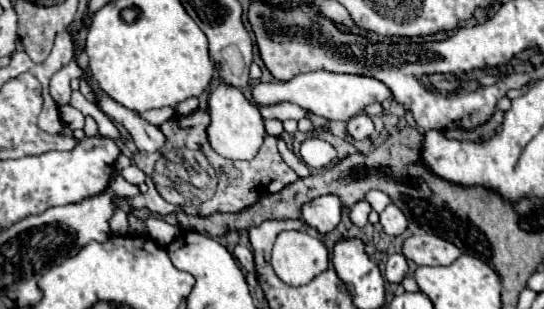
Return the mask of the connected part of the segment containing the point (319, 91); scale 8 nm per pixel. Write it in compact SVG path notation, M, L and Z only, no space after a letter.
M315 70L315 72L299 74L299 76L291 78L289 82L271 82L271 84L259 82L253 88L253 96L255 96L255 104L259 108L281 104L281 102L295 102L315 116L325 116L329 120L347 122L355 114L363 112L365 106L369 106L373 102L391 100L391 90L387 90L387 86L375 78L367 78L367 76L359 76L359 74L333 74L333 72L325 72L325 70Z

